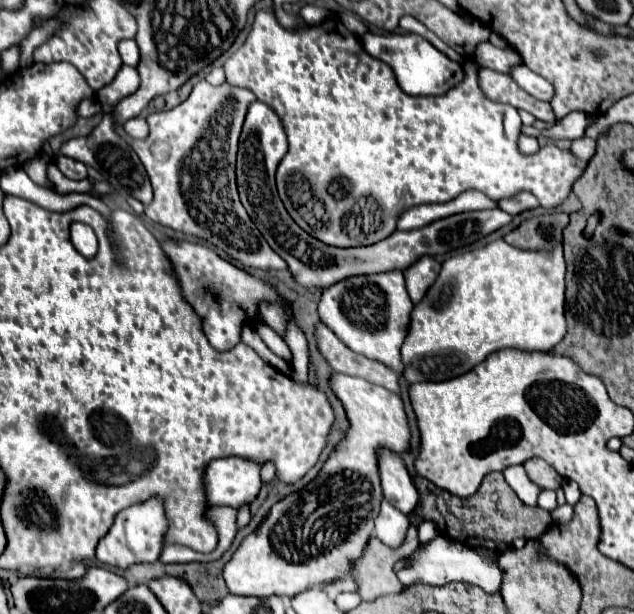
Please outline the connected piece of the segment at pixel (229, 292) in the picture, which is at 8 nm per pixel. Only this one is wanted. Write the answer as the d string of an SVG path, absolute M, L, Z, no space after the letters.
M169 241L161 243L163 251L171 255L183 297L193 305L193 309L201 315L203 321L203 331L209 339L209 343L217 351L229 351L239 343L239 333L241 325L251 325L259 317L257 305L265 301L281 301L281 295L265 285L263 281L247 275L245 271L237 269L229 261L221 259L217 253L203 245L187 243L187 241Z

